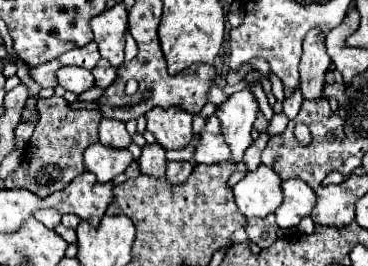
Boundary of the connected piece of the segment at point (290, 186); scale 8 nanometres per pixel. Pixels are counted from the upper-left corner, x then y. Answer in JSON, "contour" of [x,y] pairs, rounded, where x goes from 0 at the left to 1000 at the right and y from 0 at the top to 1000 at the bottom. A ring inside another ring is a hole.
{"contour":[[[791,673],[764,688],[769,711],[769,763],[747,793],[753,846],[764,861],[807,853],[823,816],[845,808],[845,786],[856,778],[856,726],[829,680]]]}

